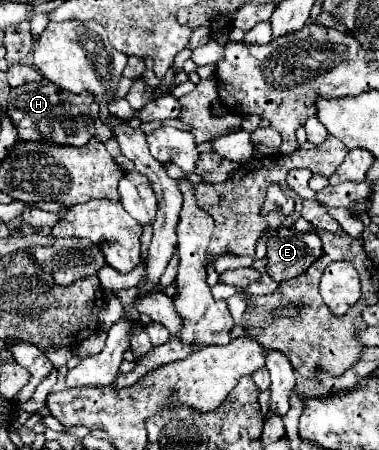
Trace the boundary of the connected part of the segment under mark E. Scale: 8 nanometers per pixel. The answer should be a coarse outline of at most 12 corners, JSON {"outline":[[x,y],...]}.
{"outline":[[269,228],[267,274],[305,272],[321,256],[311,232]]}

